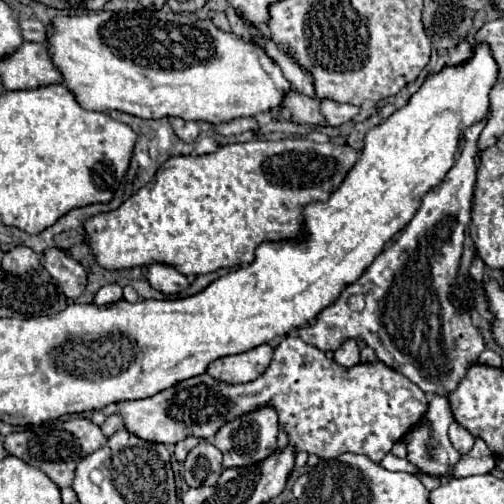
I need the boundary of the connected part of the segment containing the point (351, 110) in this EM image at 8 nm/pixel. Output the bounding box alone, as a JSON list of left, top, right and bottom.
[321,100,359,126]

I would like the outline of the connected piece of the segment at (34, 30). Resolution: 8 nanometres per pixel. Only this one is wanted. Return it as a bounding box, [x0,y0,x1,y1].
[19,20,47,42]

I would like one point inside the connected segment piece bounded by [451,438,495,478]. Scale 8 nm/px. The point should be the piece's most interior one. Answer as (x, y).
(480, 460)

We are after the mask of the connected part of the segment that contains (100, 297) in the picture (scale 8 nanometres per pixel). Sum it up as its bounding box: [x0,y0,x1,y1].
[95,284,123,306]

